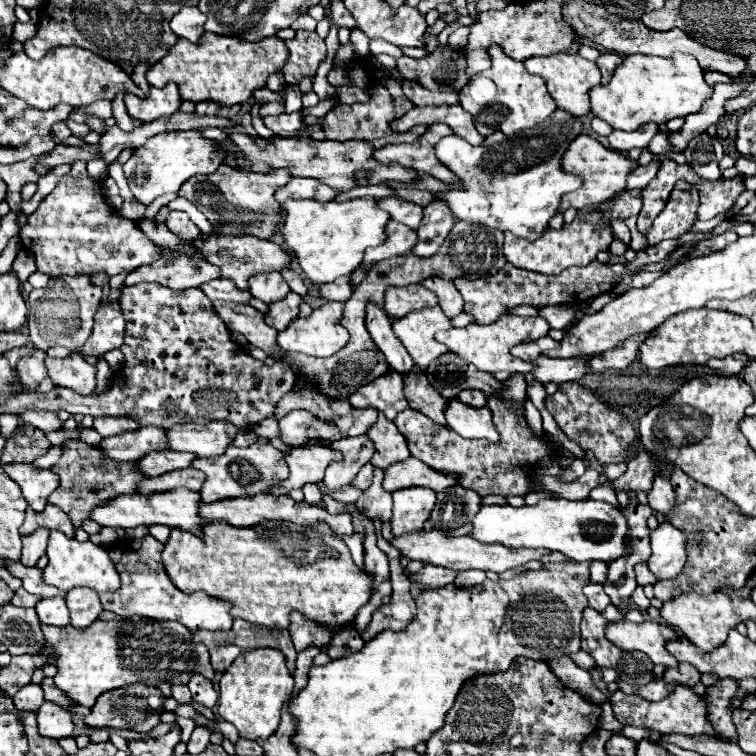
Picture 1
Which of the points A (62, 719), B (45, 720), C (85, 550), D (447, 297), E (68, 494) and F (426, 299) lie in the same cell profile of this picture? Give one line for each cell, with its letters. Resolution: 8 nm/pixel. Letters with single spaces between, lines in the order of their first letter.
A B
C
D
E
F

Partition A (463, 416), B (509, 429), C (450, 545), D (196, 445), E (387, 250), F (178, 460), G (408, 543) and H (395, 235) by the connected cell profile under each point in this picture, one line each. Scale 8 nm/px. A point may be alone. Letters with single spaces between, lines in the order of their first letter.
A
B
C G
D
E H
F

